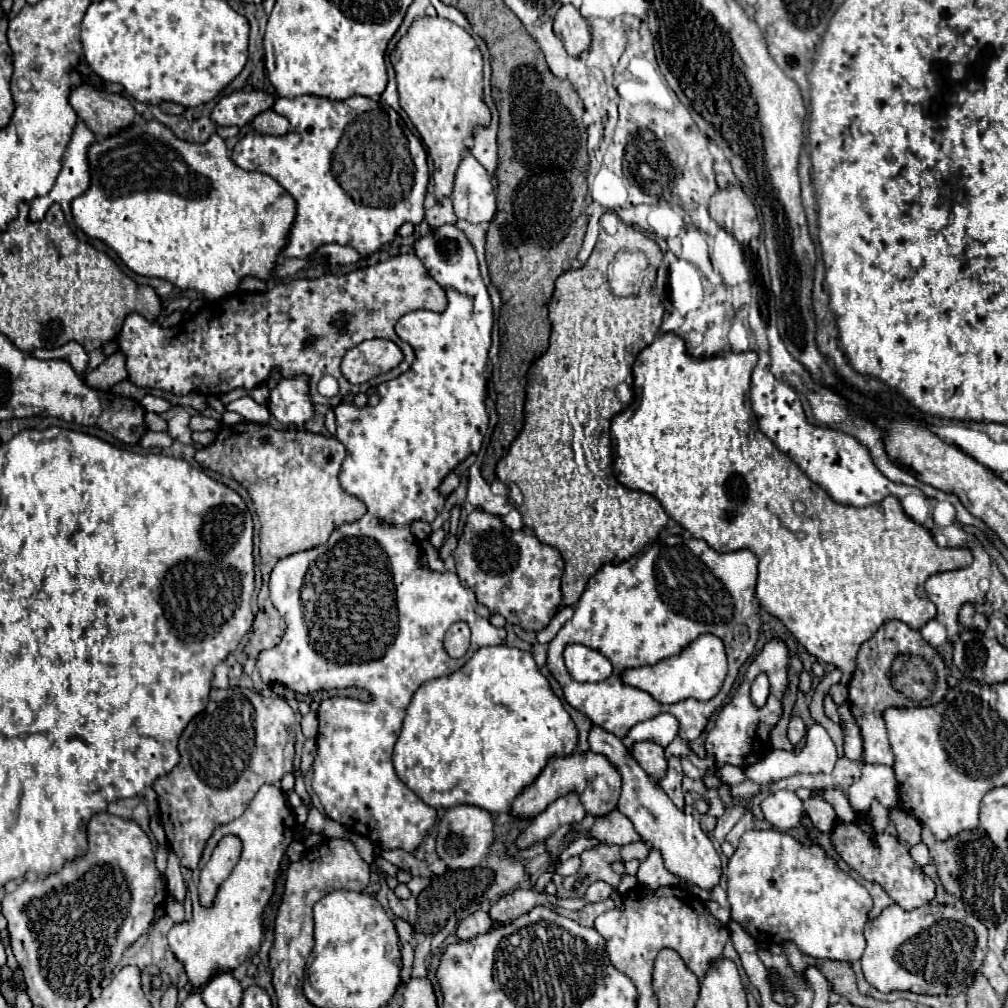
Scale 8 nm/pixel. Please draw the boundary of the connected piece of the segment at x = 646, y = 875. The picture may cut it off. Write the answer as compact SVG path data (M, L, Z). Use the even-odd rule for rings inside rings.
M652 849L648 859L644 859L640 863L640 869L638 869L638 883L640 885L646 885L650 889L658 889L658 887L672 887L672 885L680 885L680 879L676 879L676 875L672 875L666 867L664 867L664 861L662 861L662 855Z

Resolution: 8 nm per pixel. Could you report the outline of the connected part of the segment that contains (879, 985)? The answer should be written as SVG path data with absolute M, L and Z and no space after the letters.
M896 903L886 907L866 929L866 949L862 955L862 971L870 985L878 991L912 991L920 995L958 995L972 983L980 963L984 961L988 929L974 917L956 911L954 907L930 903L914 911L904 911Z

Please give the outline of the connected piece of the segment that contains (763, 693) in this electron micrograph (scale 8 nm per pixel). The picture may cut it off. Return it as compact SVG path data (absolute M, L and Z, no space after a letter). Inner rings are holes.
M760 673L754 683L752 683L752 689L750 689L750 697L752 697L752 703L756 707L764 707L766 705L766 699L770 695L770 683L768 683L768 675L766 673Z

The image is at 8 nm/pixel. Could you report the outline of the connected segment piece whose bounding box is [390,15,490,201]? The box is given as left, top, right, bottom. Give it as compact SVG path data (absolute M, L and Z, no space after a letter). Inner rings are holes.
M420 17L416 19L408 33L396 43L396 49L390 53L390 63L396 71L396 83L400 93L400 105L408 113L410 121L418 129L422 143L428 147L428 153L434 161L434 195L436 201L450 197L454 175L462 153L466 151L466 141L472 137L476 123L488 123L490 111L482 101L482 53L476 47L474 39L456 23L444 17Z

